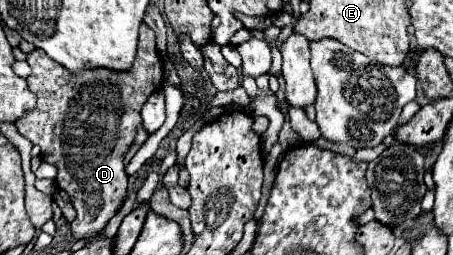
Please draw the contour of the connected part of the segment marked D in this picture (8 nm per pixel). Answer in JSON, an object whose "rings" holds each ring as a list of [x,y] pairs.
{"rings":[[[141,23],[141,33],[139,33],[139,47],[137,47],[137,59],[129,71],[117,71],[113,73],[111,69],[83,69],[79,73],[63,71],[63,65],[55,63],[53,59],[47,59],[45,51],[33,49],[27,53],[27,63],[31,67],[31,75],[27,77],[29,89],[37,95],[37,105],[35,111],[29,111],[21,119],[17,119],[17,129],[23,137],[27,137],[33,145],[41,147],[41,159],[57,167],[57,177],[55,185],[57,189],[63,189],[75,211],[77,217],[71,223],[73,239],[85,239],[97,235],[107,221],[117,213],[121,207],[125,195],[127,195],[127,173],[125,173],[125,163],[123,157],[129,151],[137,127],[141,125],[141,107],[149,99],[151,93],[159,91],[163,87],[163,57],[157,51],[155,45],[155,31]]]}

